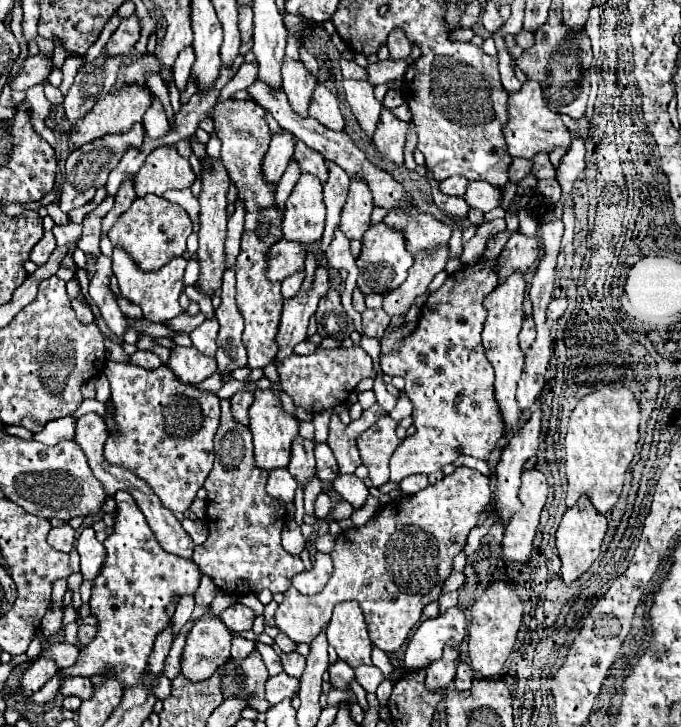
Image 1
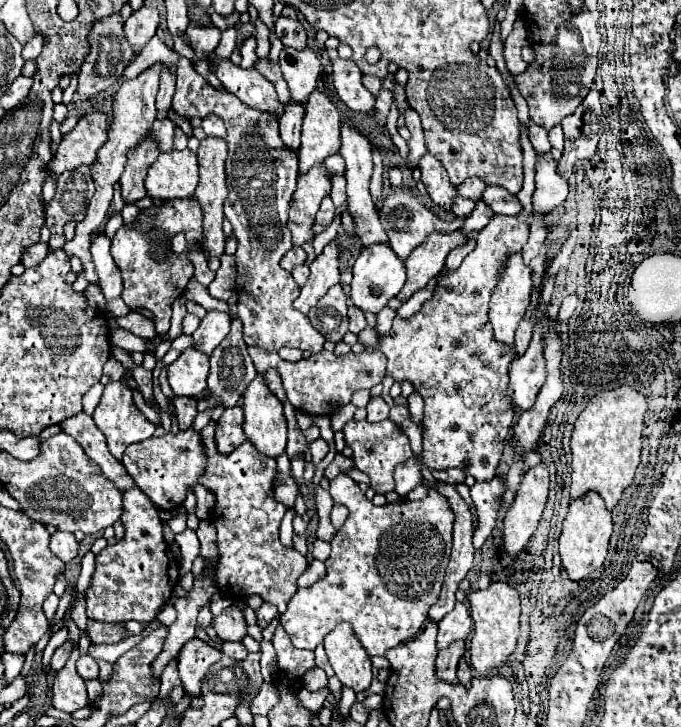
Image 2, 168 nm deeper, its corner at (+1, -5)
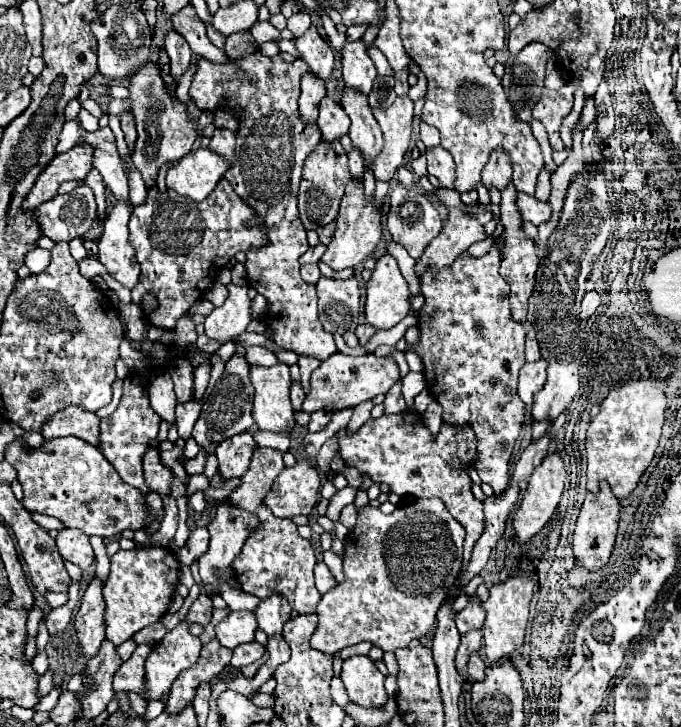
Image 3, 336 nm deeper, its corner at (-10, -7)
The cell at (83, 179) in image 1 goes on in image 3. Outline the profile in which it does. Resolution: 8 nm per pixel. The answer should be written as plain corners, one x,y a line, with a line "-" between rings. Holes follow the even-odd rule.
82,181
72,193
68,195
56,195
50,201
42,203
38,209
38,221
42,227
42,233
46,237
50,237
52,241
72,241
74,237
82,237
90,227
92,221
96,219
96,201
94,201
94,193
92,189

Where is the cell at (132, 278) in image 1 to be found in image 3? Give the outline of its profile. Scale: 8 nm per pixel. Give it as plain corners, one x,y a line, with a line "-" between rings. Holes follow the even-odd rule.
222,179
218,189
202,203
188,201
172,191
160,193
158,187
152,187
146,203
134,207
128,227
130,243
136,249
136,259
142,267
140,281
132,289
132,303
142,305
140,297
146,293
154,295
158,307
148,311
146,319
150,325
164,329
174,329
176,321
188,313
198,297
202,297
202,285
206,285
206,281
210,281
238,251
260,247
266,241
264,225
256,213
240,201
226,179

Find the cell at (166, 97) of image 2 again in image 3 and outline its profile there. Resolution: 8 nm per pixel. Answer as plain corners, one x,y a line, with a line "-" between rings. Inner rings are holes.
168,31
168,35
166,35
166,53
170,57
170,75
178,83
182,79
182,75
190,69
192,51
190,51
188,43
184,41
184,37
180,37
180,33

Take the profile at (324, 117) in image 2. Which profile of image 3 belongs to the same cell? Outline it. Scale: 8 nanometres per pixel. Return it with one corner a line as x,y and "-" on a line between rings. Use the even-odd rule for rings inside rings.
324,97
320,101
320,115
316,121
318,129
320,129
320,137
326,145
330,145
332,141
344,137
348,133
350,127
350,119
344,113
342,105
338,105
336,101
332,101
330,97

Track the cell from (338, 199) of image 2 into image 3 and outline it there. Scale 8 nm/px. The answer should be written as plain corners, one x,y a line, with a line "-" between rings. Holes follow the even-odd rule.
356,151
348,153
348,161
350,161
350,173
354,181
362,181
364,175
364,161
360,161
360,155

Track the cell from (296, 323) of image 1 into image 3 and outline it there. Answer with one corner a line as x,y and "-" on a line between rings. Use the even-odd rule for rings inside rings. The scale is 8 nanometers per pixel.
350,181
348,189
342,197
336,223
338,223
338,229
336,229
326,253
322,255
322,261
326,265
330,265
334,271
342,271
342,269
356,267
358,263
362,263
378,245
380,235
382,235
382,231
380,231
380,205
374,199
366,201
362,185
356,181

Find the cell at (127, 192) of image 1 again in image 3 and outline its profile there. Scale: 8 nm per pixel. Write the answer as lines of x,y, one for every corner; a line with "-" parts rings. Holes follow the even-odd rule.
148,63
146,69
138,69
136,75
130,79
130,97
136,101
136,129
138,129
138,139
136,139
136,149
132,155
132,163
140,171
146,187
150,189
158,177
158,169
172,159
184,157
194,139
196,139
196,119
200,117
200,109
188,101
188,107
184,107
176,97
170,97
166,93
166,85
160,77
160,71
156,69
154,63

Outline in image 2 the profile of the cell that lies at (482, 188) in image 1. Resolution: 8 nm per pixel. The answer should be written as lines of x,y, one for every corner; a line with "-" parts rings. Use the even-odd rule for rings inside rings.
489,185
483,193
483,199
493,209
493,213
499,213
499,215
517,215
517,213
523,211
519,199
503,187

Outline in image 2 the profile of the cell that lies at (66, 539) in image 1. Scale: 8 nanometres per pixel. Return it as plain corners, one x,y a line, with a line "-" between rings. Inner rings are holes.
55,531
55,533
51,535
51,551
53,551
63,563
69,563
71,559
77,557
79,543
77,543
77,539
75,539
73,533

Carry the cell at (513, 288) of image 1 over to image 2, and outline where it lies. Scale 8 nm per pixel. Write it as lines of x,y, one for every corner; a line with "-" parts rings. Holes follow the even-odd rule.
521,253
509,255
509,261
505,261
503,273
493,291
489,309
489,319
497,341
513,347
515,329
527,311
531,289
531,269
523,263

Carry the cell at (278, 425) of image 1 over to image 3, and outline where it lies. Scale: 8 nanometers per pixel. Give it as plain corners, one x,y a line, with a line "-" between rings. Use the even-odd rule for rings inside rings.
288,365
252,367
250,381
256,389
252,417
262,431
286,433
294,427
294,411
290,405
290,373

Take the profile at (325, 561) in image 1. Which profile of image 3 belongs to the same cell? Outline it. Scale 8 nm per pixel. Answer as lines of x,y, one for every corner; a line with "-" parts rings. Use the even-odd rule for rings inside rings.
318,563
316,569
314,569
314,575
316,575
316,589
320,593
326,593
326,591
330,591
336,585
336,579
330,573
330,569
326,567
326,563

